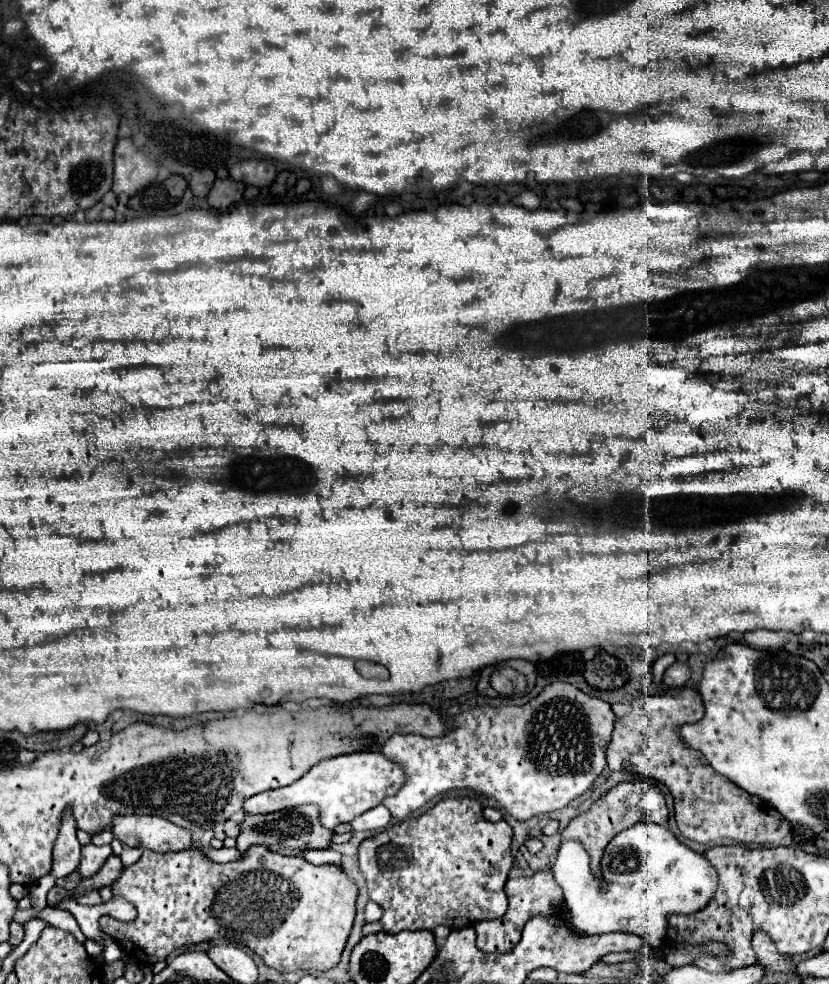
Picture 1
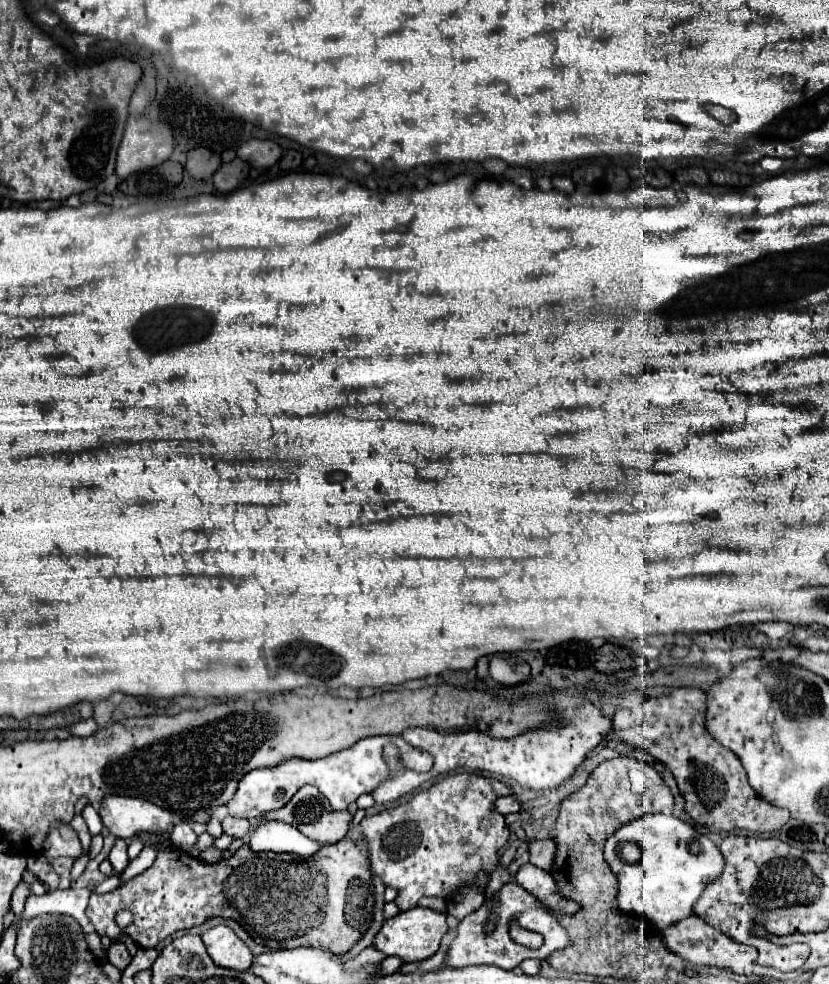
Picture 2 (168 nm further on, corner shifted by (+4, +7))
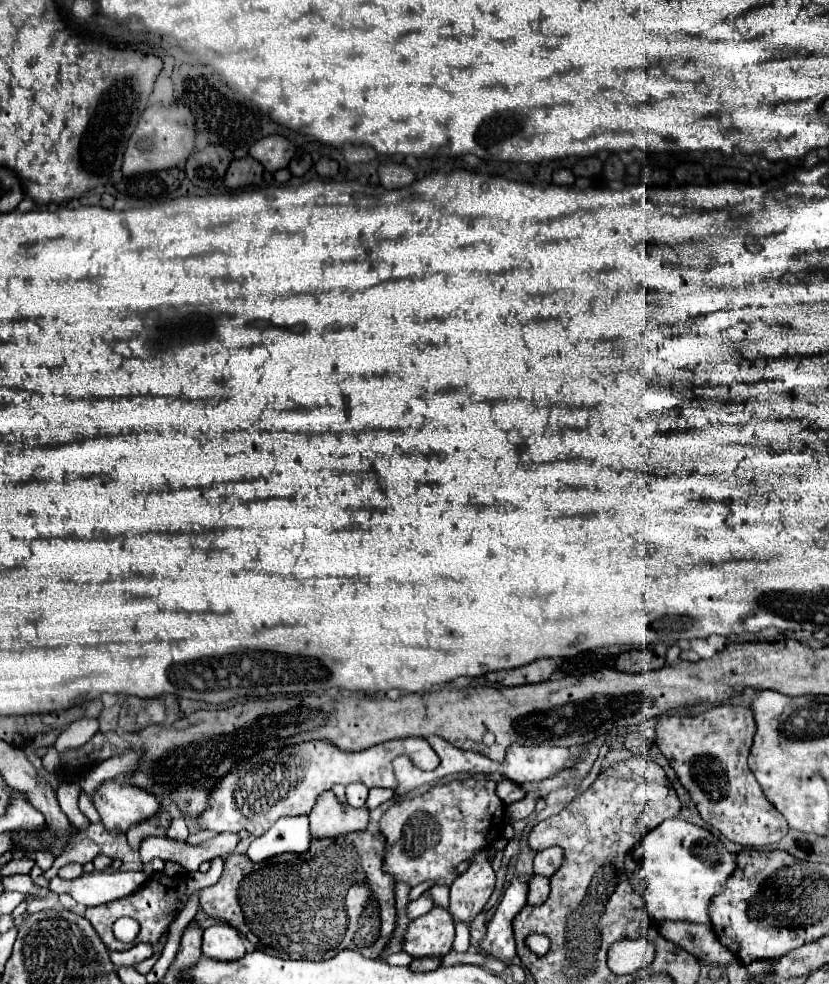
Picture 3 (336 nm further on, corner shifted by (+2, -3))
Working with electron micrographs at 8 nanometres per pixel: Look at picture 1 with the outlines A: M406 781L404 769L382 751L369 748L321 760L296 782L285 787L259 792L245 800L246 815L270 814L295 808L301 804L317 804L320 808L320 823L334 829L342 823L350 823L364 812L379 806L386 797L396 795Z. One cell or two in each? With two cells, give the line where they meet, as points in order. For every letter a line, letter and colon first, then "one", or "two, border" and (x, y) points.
A: one

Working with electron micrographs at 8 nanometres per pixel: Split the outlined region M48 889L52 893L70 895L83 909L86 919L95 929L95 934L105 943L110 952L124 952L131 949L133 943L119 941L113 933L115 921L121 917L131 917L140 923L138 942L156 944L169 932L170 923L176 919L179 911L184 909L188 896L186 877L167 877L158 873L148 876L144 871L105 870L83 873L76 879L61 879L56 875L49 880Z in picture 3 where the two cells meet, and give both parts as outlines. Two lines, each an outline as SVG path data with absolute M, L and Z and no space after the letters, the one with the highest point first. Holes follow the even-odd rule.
M105 870L83 873L76 879L61 879L56 875L47 888L52 893L70 895L82 908L94 907L122 899L149 881L144 871Z
M158 873L149 876L149 881L144 883L144 886L140 887L137 891L134 891L134 893L122 897L122 899L116 899L116 901L111 903L84 908L83 913L85 918L90 921L91 926L94 927L95 934L99 936L99 939L102 939L110 952L124 952L131 949L135 942L123 943L114 936L112 925L114 925L117 919L131 917L140 923L138 942L152 946L167 935L170 923L176 919L179 911L184 909L187 899L185 876L172 878Z

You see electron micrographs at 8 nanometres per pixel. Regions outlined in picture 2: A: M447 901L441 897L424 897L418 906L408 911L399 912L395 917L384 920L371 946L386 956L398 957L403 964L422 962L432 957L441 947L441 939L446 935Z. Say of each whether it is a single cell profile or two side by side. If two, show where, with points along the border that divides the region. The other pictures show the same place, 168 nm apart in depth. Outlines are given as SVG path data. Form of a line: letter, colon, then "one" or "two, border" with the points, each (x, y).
A: two, border (418, 906), (431, 907), (447, 915)

